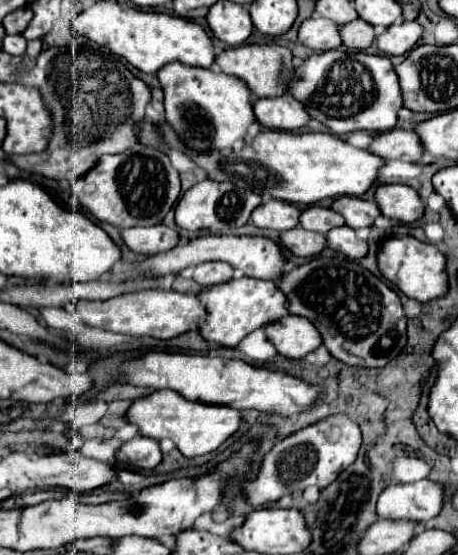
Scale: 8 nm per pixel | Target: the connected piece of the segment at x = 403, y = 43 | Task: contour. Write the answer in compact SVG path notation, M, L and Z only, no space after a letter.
M398 20L390 24L380 36L376 36L376 46L388 56L390 54L400 56L412 50L420 40L420 36L422 36L422 26L418 22Z

